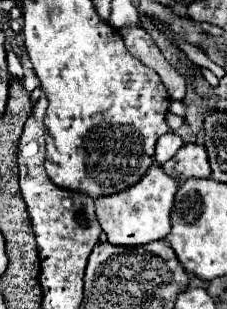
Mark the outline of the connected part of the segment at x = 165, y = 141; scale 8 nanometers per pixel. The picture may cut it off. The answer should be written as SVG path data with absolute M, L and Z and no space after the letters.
M168 132L164 134L162 138L158 138L158 144L156 144L156 162L164 164L168 162L186 142L182 140L182 136L174 134L174 132Z

